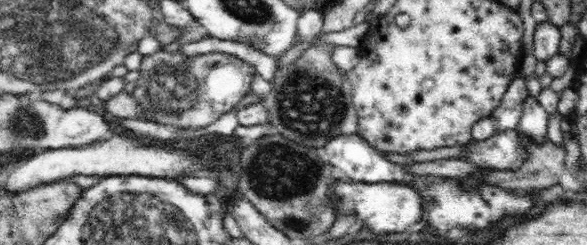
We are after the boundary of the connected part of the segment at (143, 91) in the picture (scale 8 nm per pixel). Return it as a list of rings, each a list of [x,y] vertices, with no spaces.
[[[160,49],[143,56],[138,70],[140,78],[130,86],[129,91],[142,111],[148,114],[146,120],[165,124],[172,129],[190,128],[193,131],[216,122],[222,114],[234,109],[250,92],[257,76],[255,66],[232,54],[216,51],[186,56],[179,51]]]

